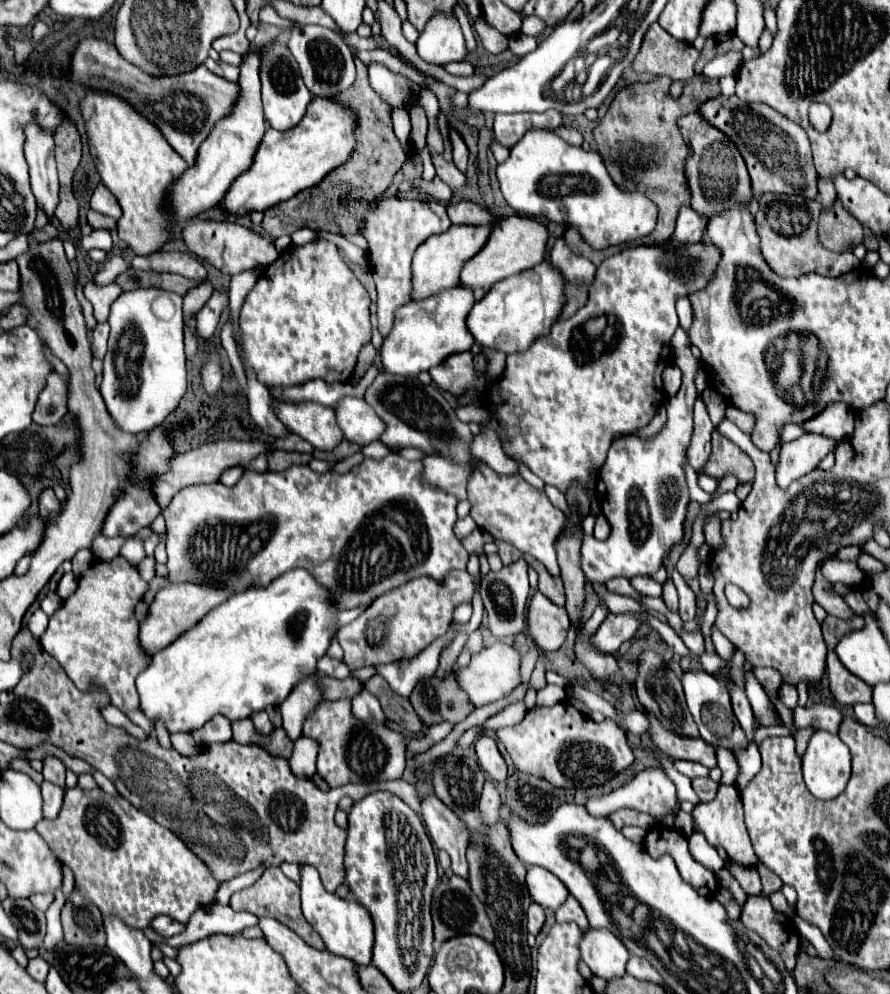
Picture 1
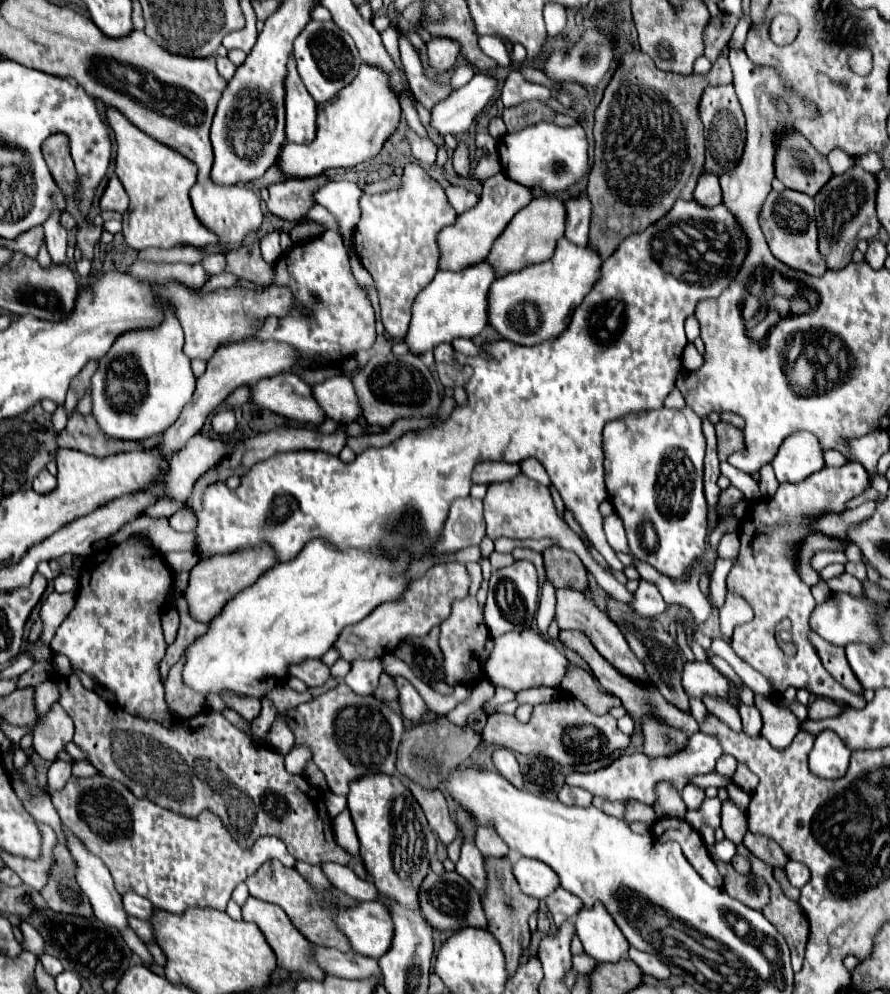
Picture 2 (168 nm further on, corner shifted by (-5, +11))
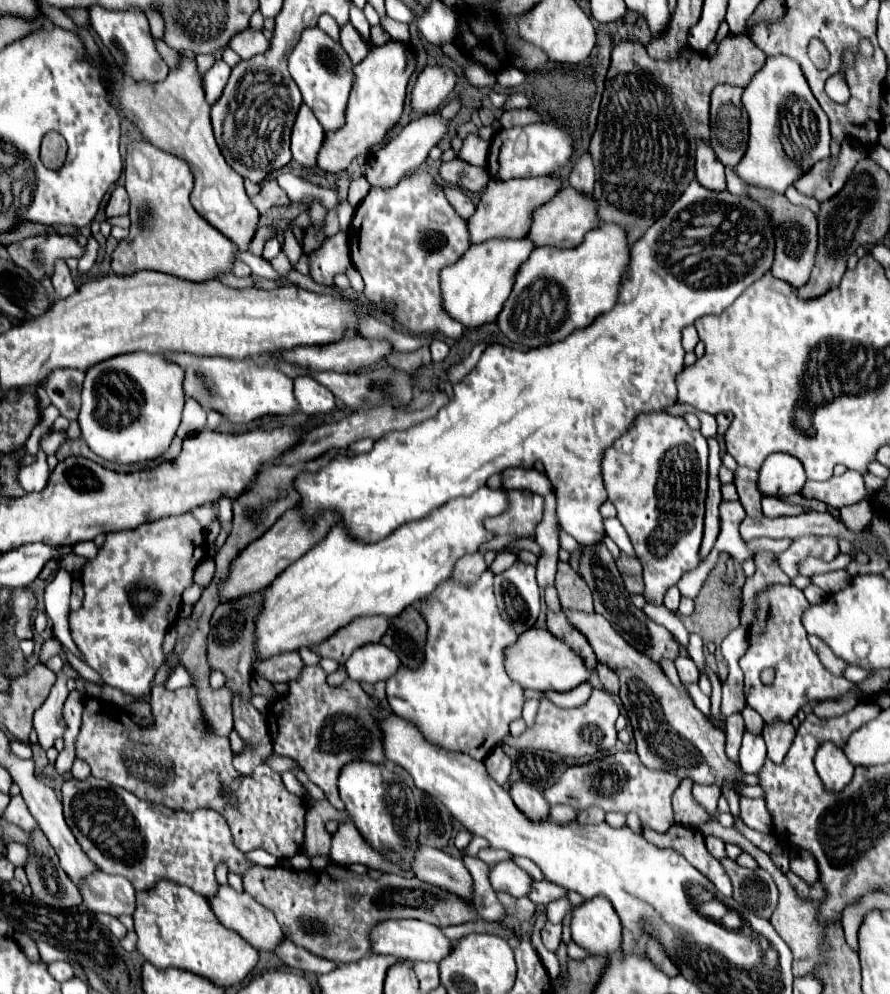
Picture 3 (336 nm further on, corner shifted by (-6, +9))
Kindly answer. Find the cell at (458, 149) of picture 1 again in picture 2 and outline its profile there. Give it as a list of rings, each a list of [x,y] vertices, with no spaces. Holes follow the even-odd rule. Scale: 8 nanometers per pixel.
[[[459,144],[459,148],[453,154],[453,168],[461,178],[467,178],[471,174],[471,160],[469,160],[469,150],[467,144]]]

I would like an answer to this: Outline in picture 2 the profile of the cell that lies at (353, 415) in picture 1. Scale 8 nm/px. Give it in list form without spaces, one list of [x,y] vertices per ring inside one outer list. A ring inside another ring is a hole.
[[[331,376],[325,382],[313,384],[311,392],[325,416],[335,422],[355,422],[361,416],[353,384],[347,376]]]

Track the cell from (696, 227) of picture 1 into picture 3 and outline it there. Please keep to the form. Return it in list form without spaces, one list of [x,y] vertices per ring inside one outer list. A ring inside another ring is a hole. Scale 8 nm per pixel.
[[[698,140],[698,150],[696,150],[696,180],[704,188],[710,188],[712,192],[726,190],[726,176],[724,176],[722,162],[716,158],[710,144],[704,144],[700,140]]]

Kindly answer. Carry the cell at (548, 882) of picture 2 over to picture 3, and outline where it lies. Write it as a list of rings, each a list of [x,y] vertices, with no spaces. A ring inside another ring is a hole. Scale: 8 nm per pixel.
[[[512,860],[498,862],[490,872],[490,882],[496,892],[508,892],[516,898],[530,894],[530,884],[534,884],[534,878],[516,866]]]

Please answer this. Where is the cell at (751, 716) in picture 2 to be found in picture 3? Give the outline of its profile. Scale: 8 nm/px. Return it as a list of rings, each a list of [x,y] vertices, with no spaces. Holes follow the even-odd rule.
[[[744,732],[742,748],[740,748],[740,768],[748,774],[756,774],[766,758],[766,744],[760,734]]]

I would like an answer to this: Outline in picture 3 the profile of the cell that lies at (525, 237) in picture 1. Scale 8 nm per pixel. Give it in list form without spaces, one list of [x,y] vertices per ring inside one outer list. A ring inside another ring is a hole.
[[[564,186],[552,200],[534,210],[534,220],[530,220],[530,232],[524,236],[536,246],[572,248],[582,242],[584,234],[596,226],[596,202],[590,196],[576,192],[572,186]]]

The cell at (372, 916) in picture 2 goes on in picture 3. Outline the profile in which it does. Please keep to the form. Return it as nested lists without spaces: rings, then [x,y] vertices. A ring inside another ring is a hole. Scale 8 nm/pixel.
[[[386,920],[378,922],[370,932],[370,952],[372,954],[388,954],[398,960],[422,960],[422,962],[440,962],[452,948],[452,942],[444,938],[438,926],[426,924],[422,920]]]

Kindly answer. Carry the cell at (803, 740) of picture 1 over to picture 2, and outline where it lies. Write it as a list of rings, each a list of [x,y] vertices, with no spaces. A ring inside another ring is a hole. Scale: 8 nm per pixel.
[[[817,698],[815,702],[811,702],[807,706],[807,710],[809,710],[811,720],[823,720],[823,718],[833,718],[833,716],[841,714],[845,710],[845,706],[831,702],[831,700],[825,700],[825,698]]]

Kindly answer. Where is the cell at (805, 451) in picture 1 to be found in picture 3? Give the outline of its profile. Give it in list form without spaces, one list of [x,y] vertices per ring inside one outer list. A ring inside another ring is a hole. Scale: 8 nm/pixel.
[[[786,452],[770,454],[758,476],[758,490],[768,496],[798,494],[806,484],[806,470],[796,456]]]

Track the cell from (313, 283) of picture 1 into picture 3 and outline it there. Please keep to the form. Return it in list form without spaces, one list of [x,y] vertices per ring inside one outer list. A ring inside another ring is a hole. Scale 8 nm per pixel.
[[[338,232],[324,240],[324,244],[308,254],[310,276],[314,282],[324,286],[334,286],[334,276],[344,274],[350,262],[348,236],[346,232]]]

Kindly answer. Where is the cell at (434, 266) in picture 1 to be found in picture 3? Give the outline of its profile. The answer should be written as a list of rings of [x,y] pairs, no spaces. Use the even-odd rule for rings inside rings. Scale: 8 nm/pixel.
[[[540,176],[540,178],[516,178],[516,180],[490,180],[482,200],[476,206],[476,212],[470,216],[468,232],[470,244],[482,244],[492,238],[522,238],[530,226],[530,214],[534,208],[548,202],[554,192],[562,188],[558,178]]]

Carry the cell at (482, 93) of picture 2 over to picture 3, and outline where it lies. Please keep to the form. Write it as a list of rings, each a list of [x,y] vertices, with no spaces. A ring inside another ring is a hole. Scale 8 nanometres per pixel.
[[[440,112],[436,114],[426,114],[418,120],[412,120],[394,140],[390,140],[382,150],[378,150],[374,154],[374,158],[368,162],[366,166],[366,178],[370,182],[370,186],[380,186],[380,188],[390,188],[394,186],[404,174],[416,170],[426,158],[428,152],[438,146],[438,142],[448,134],[448,126],[452,124],[452,120],[442,118]]]

